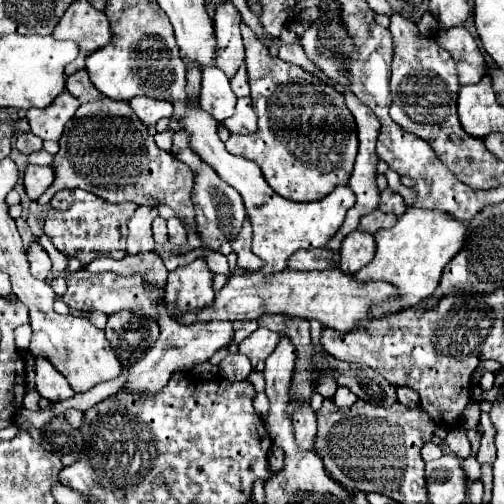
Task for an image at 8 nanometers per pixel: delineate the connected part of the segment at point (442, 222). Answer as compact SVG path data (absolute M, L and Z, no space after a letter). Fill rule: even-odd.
M410 208L410 210L406 210L398 218L394 228L378 230L374 236L376 236L376 256L374 256L374 260L370 264L366 264L360 272L356 272L354 278L356 280L386 280L386 282L392 282L394 286L400 288L400 298L398 300L386 302L382 308L374 310L374 314L380 316L384 312L394 312L394 310L398 310L402 306L416 306L420 300L424 300L424 298L434 294L434 290L436 290L436 286L440 282L444 266L464 248L464 242L466 242L466 224L462 220L454 218L452 214L442 212L442 210Z

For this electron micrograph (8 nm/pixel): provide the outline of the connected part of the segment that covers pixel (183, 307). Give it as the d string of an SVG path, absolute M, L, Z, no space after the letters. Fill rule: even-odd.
M196 258L194 262L170 272L166 282L168 308L188 312L208 306L214 300L212 278L214 272L208 268L208 262L204 258Z

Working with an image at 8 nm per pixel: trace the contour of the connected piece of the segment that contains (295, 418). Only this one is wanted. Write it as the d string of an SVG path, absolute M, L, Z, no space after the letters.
M302 404L296 414L292 414L292 424L294 424L294 436L300 448L304 450L314 450L312 442L316 438L316 414L308 404Z

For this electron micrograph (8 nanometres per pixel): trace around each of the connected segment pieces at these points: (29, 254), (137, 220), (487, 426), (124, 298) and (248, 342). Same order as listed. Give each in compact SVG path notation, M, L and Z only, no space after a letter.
M32 240L30 246L24 248L24 252L26 252L26 258L30 262L32 276L34 278L46 278L48 272L50 272L50 268L52 268L52 262L50 262L48 252L36 240Z
M140 206L134 216L128 220L128 238L126 238L126 250L128 254L144 254L152 252L156 248L156 242L152 238L150 224L158 216L156 208L150 206Z
M482 412L480 426L482 426L482 444L480 444L476 458L478 458L478 462L492 464L496 458L496 448L494 448L494 426L492 426L488 412Z
M84 270L76 272L76 276L68 280L68 290L62 296L62 300L74 312L100 310L100 312L104 312L104 314L110 316L110 314L120 312L120 310L136 310L136 312L144 312L152 320L158 320L158 306L166 304L164 302L164 288L146 284L144 278L142 278L142 274L118 276L118 274L112 274L112 272L104 272L104 274L94 274L94 276L86 278Z
M258 328L244 342L238 344L238 350L246 354L252 360L252 364L256 364L258 360L266 360L274 352L274 348L280 342L280 336L282 334L272 332L268 328Z

